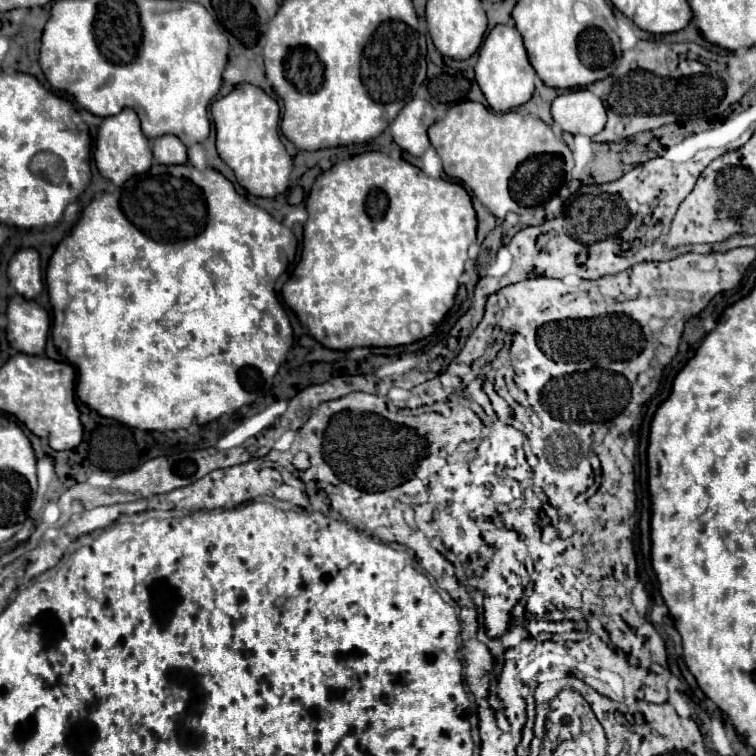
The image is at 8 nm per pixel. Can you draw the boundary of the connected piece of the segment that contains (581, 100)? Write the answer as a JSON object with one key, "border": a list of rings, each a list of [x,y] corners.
{"border":[[[572,90],[552,102],[552,118],[564,132],[594,136],[606,124],[606,110],[590,90]]]}

